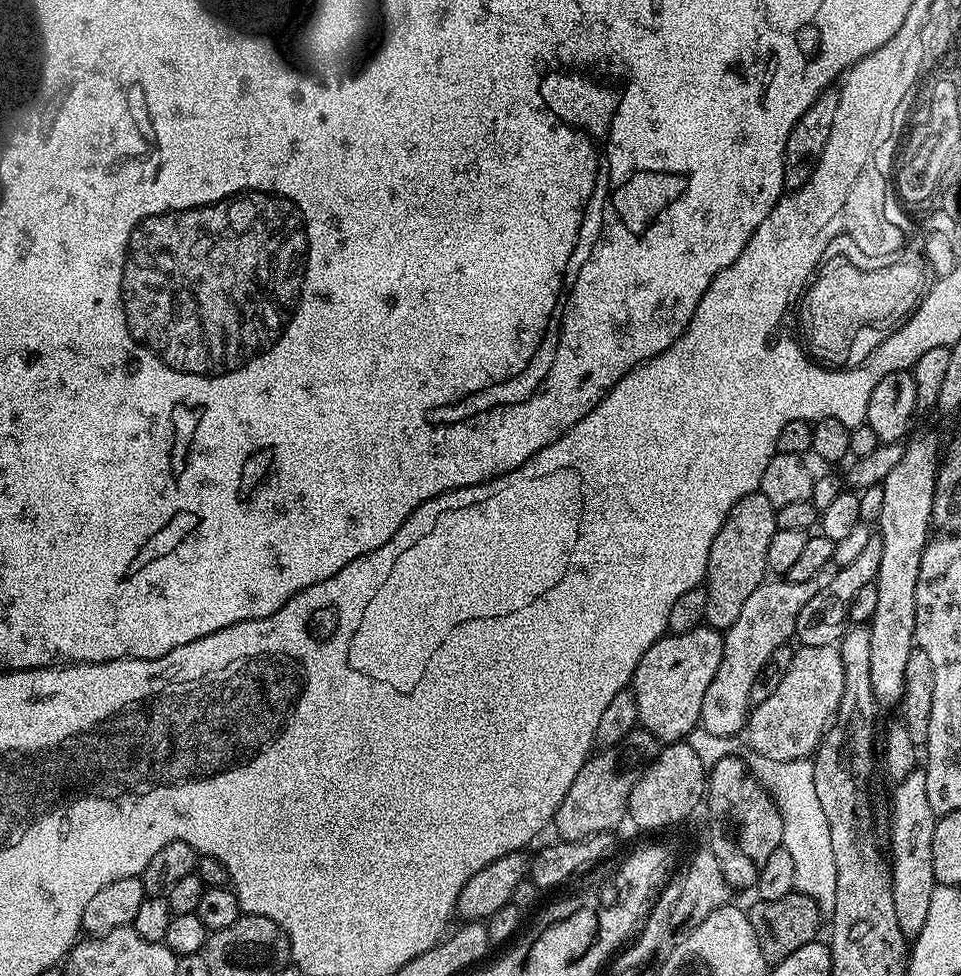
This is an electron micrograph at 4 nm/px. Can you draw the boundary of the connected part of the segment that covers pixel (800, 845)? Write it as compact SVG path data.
M755 754L749 757L746 763L752 775L767 788L782 814L782 847L790 850L790 858L794 861L795 891L806 894L806 898L814 898L821 917L831 917L836 901L834 846L830 846L830 822L826 822L826 814L822 814L822 805L814 787L812 760L775 760Z

